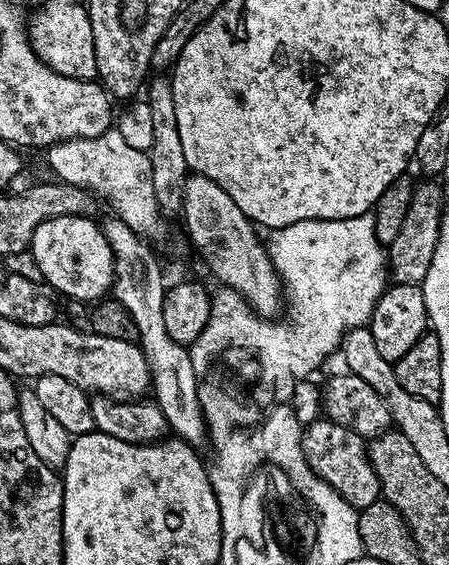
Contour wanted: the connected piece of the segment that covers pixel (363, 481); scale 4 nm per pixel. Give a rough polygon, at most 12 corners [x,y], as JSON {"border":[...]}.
{"border":[[320,418],[300,440],[309,468],[353,508],[381,483],[366,439]]}

